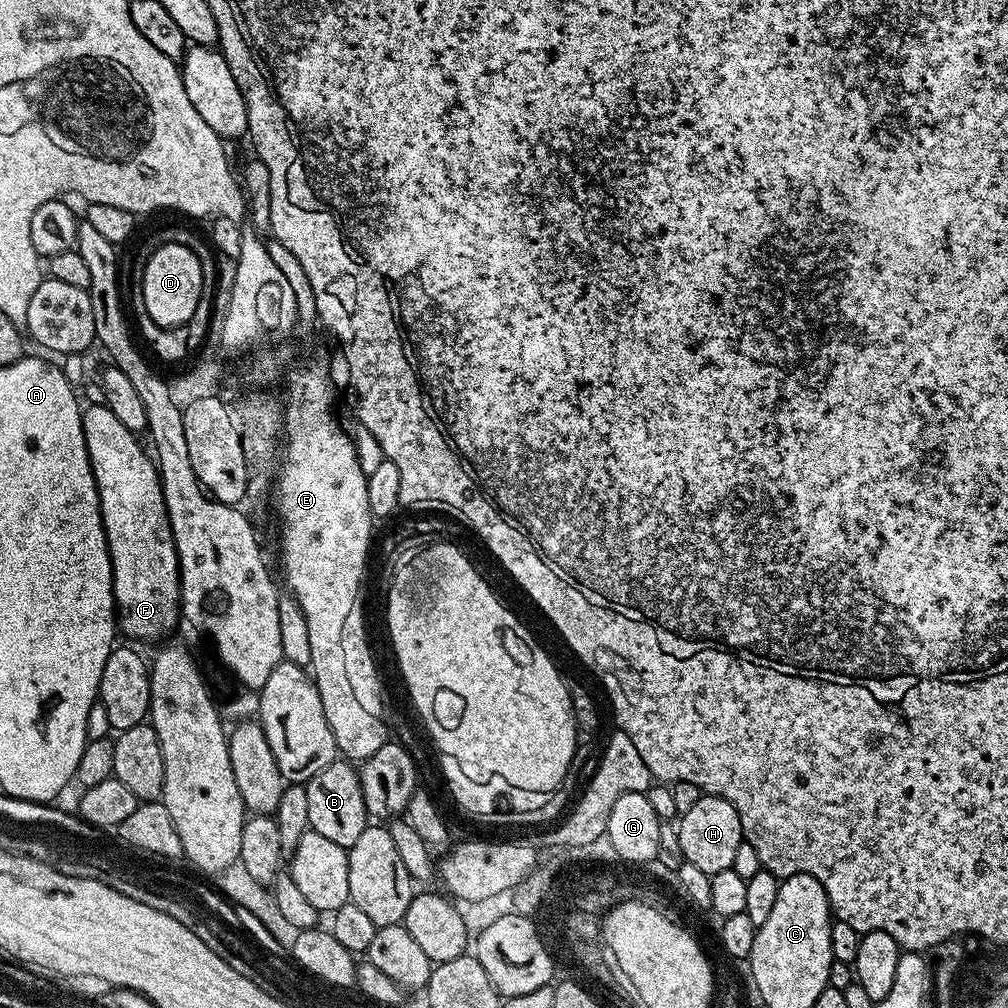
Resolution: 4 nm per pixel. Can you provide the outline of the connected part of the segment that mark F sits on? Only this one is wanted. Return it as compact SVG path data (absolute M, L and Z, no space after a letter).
M96 402L96 405L93 408L85 407L83 409L82 415L84 417L84 421L82 422L82 430L84 431L84 437L86 438L86 450L88 451L88 457L90 458L90 462L92 463L92 473L94 474L94 478L96 479L96 489L98 490L98 494L100 495L100 513L102 514L102 522L104 523L104 533L106 534L106 538L108 539L108 553L110 554L110 558L112 559L112 589L114 590L114 598L116 599L116 611L118 613L118 628L121 633L124 632L128 636L133 636L136 640L160 640L163 641L165 638L163 636L168 636L172 631L176 628L176 623L181 623L182 620L182 611L180 609L180 559L178 558L178 554L176 553L176 547L174 546L174 538L172 537L172 527L170 526L170 522L168 521L168 510L166 508L166 502L164 501L164 487L160 485L160 469L156 467L156 461L153 459L151 455L148 456L144 453L144 448L139 444L137 433L131 432L130 430L126 430L126 426L122 426L122 422L118 422L118 418L114 418L114 414L108 408L105 408L103 403Z

